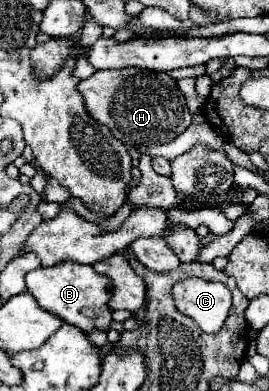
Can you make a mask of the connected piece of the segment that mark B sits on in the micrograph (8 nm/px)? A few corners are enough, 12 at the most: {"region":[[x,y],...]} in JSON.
{"region":[[65,261],[25,275],[45,311],[109,331],[111,283]]}

